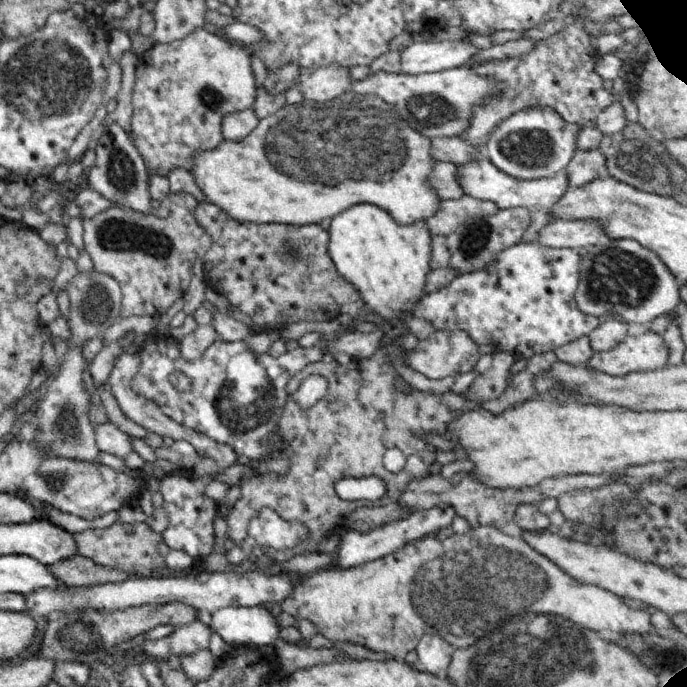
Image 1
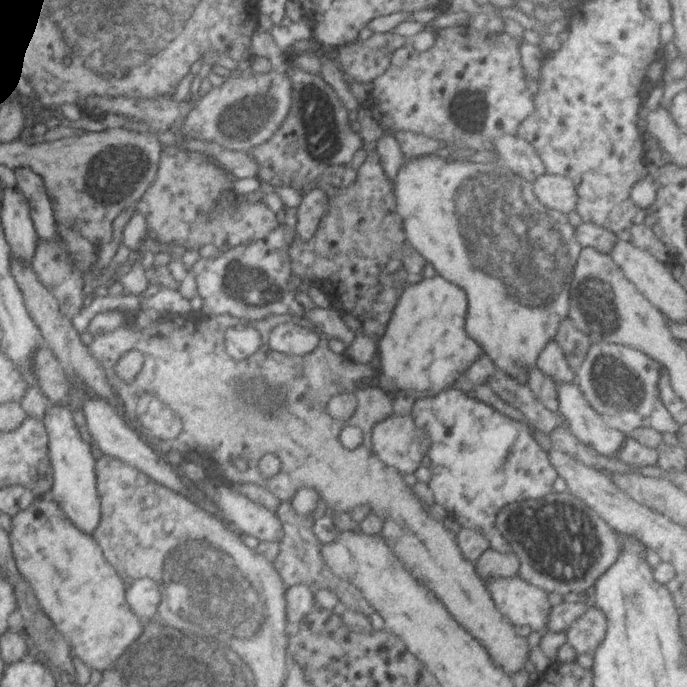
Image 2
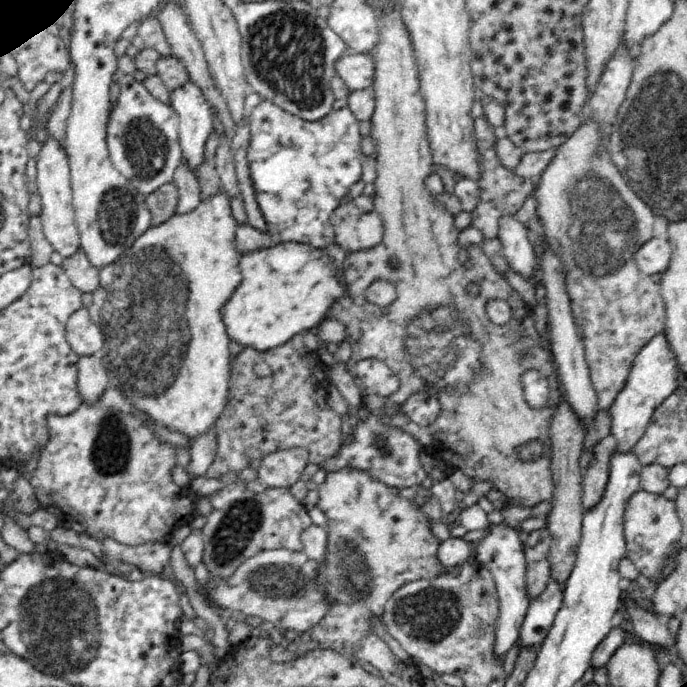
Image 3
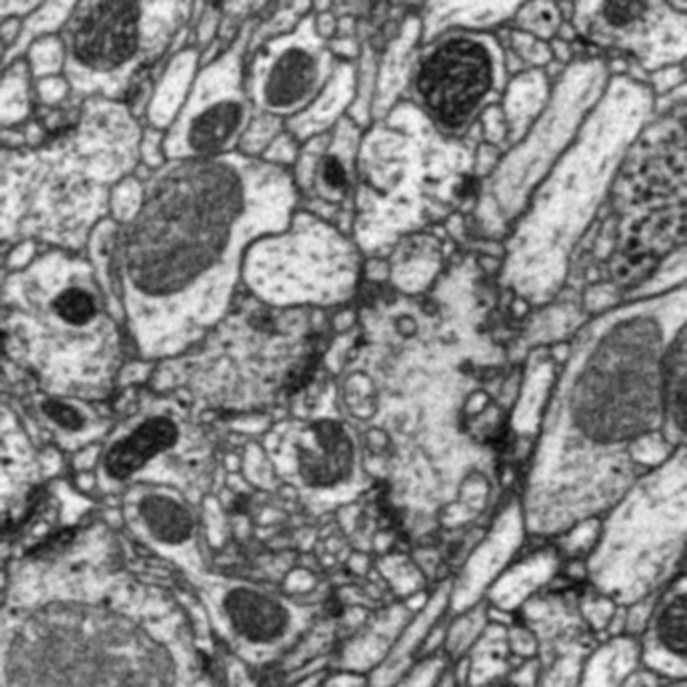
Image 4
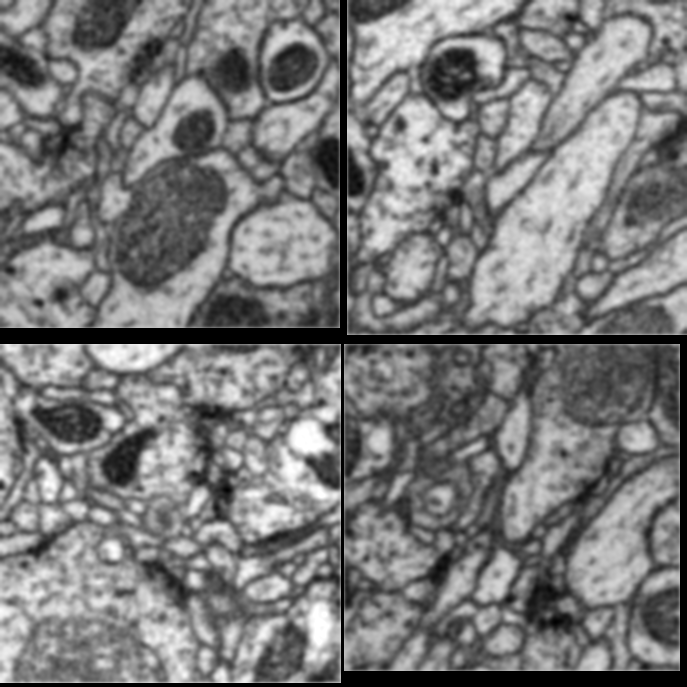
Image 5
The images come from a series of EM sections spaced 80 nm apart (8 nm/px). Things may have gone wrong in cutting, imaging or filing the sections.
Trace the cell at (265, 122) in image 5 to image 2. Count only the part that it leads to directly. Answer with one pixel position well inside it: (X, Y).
(587, 426)

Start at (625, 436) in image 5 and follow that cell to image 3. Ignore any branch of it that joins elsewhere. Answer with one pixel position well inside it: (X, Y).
(654, 255)

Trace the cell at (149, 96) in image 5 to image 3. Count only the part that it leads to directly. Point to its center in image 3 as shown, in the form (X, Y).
(53, 166)

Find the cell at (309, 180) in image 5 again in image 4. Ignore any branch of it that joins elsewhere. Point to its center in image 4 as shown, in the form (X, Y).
(310, 153)

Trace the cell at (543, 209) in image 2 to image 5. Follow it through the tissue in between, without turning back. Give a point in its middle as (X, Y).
(166, 256)

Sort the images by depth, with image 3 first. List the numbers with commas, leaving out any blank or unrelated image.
3, 2, 4, 1, 5

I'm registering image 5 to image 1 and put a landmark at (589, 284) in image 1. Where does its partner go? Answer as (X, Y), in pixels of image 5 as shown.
(442, 101)

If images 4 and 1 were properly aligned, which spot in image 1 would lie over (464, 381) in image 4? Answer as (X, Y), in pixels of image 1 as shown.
(384, 463)

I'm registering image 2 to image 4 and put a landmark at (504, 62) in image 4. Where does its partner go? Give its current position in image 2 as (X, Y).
(554, 590)

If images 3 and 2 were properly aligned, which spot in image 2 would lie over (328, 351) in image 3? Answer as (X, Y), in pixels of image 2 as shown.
(352, 329)

